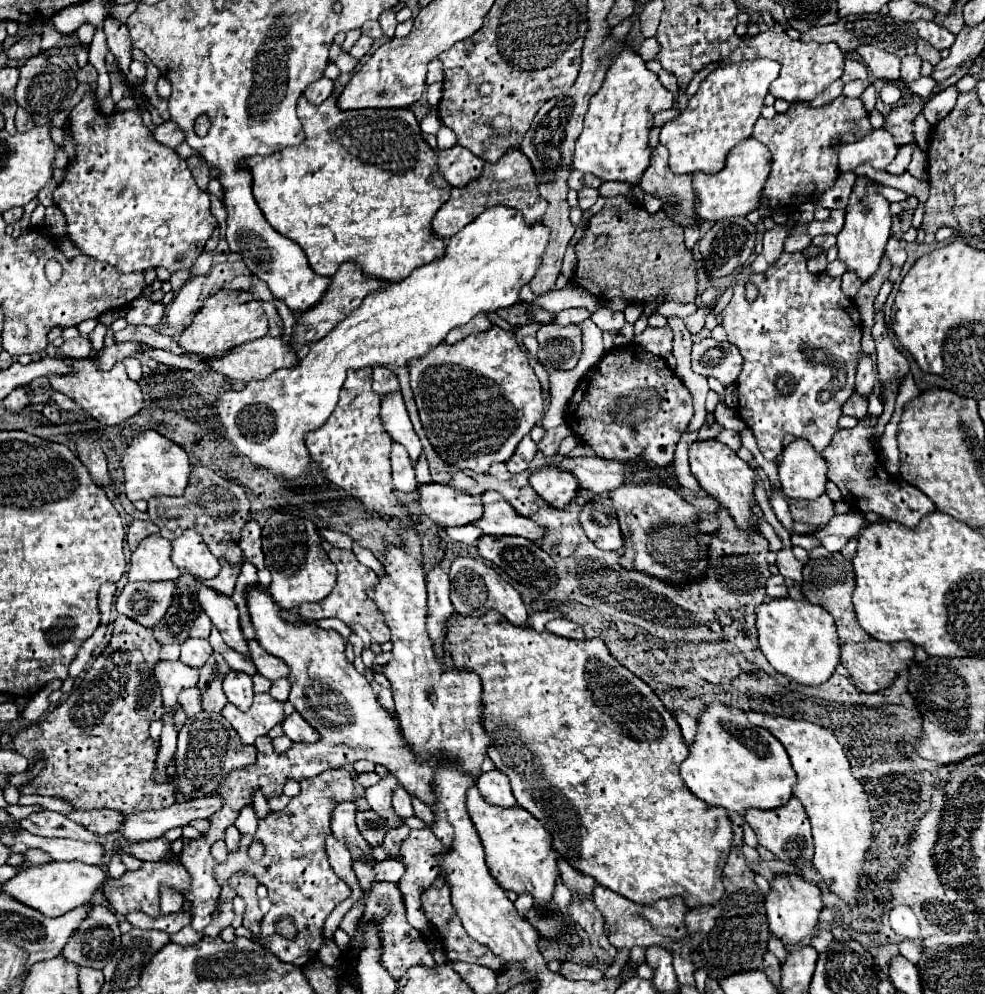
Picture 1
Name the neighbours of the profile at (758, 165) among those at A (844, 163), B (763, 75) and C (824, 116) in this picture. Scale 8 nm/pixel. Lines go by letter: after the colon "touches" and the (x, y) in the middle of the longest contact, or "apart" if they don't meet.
A: apart
B: touches (725, 160)
C: touches (771, 160)

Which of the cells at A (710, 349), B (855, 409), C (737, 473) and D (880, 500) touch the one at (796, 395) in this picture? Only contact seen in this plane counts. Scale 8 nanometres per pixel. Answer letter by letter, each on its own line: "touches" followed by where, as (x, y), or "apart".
A: touches (741, 358)
B: touches (844, 403)
C: apart
D: touches (831, 440)

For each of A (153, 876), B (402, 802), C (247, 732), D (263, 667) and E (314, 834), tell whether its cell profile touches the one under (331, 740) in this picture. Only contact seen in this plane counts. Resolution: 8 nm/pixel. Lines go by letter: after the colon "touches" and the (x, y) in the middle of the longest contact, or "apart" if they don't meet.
A: touches (186, 872)
B: touches (405, 789)
C: touches (258, 736)
D: touches (274, 656)
E: touches (320, 773)

